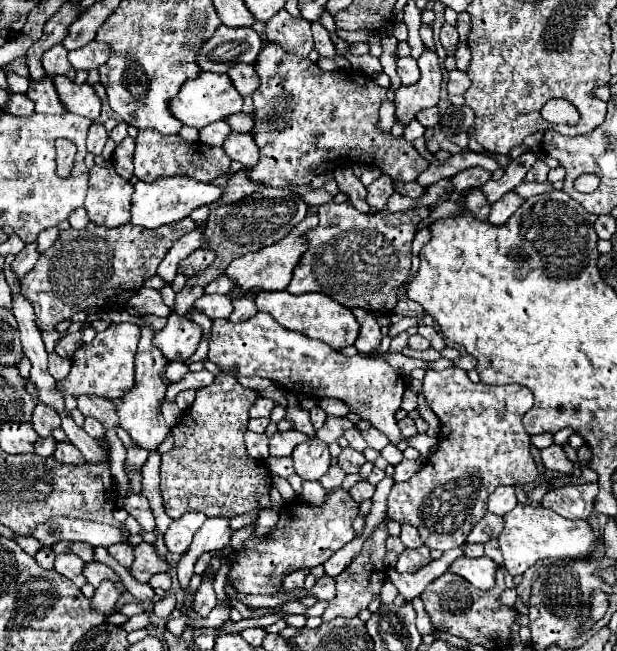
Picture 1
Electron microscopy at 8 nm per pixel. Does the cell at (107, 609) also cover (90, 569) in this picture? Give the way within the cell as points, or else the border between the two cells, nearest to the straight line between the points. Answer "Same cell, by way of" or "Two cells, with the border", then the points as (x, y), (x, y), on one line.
Two cells, with the border (96, 588), (99, 588), (99, 585), (101, 585), (101, 583), (111, 581), (111, 583), (114, 583), (119, 588), (119, 591), (122, 594)

